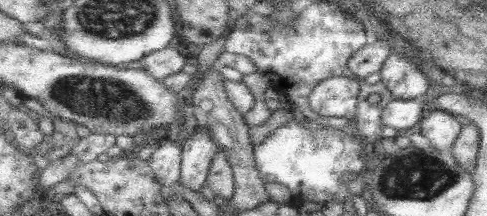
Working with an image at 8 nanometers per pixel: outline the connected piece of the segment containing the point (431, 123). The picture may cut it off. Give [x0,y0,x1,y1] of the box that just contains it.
[422,112,464,150]

